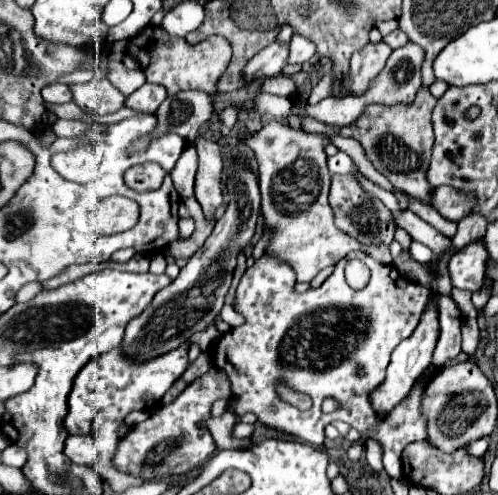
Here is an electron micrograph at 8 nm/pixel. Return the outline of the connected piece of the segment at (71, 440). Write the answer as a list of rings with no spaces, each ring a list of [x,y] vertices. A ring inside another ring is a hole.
[[[70,435],[66,439],[64,453],[68,455],[68,459],[72,463],[78,463],[78,465],[92,465],[94,463],[94,451],[90,449],[90,441],[86,441],[84,437]]]

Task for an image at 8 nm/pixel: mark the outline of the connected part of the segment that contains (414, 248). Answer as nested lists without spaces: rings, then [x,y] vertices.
[[[410,241],[410,253],[420,263],[434,263],[436,261],[436,255],[426,245],[422,245],[418,241]]]

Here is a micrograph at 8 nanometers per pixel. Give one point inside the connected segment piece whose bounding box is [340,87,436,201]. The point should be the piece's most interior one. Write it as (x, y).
(398, 140)

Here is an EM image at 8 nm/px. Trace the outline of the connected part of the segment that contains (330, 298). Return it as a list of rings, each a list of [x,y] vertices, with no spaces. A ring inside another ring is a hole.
[[[264,253],[256,259],[240,279],[234,309],[246,317],[246,323],[222,335],[212,349],[214,365],[224,369],[232,383],[232,411],[236,409],[236,415],[254,413],[264,425],[276,431],[288,431],[314,447],[322,447],[324,427],[328,423],[344,421],[368,439],[378,441],[382,445],[384,471],[390,477],[400,477],[402,449],[414,441],[424,441],[428,435],[426,415],[422,413],[424,391],[432,375],[444,369],[446,361],[456,359],[462,351],[460,307],[452,297],[436,295],[432,289],[398,275],[396,267],[382,265],[364,253],[350,253],[338,261],[334,273],[318,289],[296,293],[295,283],[294,270],[274,253]],[[350,259],[362,261],[372,271],[368,285],[360,291],[352,289],[344,279],[344,267]],[[434,301],[438,309],[440,337],[432,363],[410,389],[408,397],[380,417],[372,407],[370,395],[382,385],[392,351],[400,341],[412,335],[424,309]],[[280,377],[284,377],[296,391],[312,397],[312,407],[308,411],[300,411],[278,399],[274,383]],[[324,397],[338,399],[342,409],[332,415],[322,413],[320,405]]]

